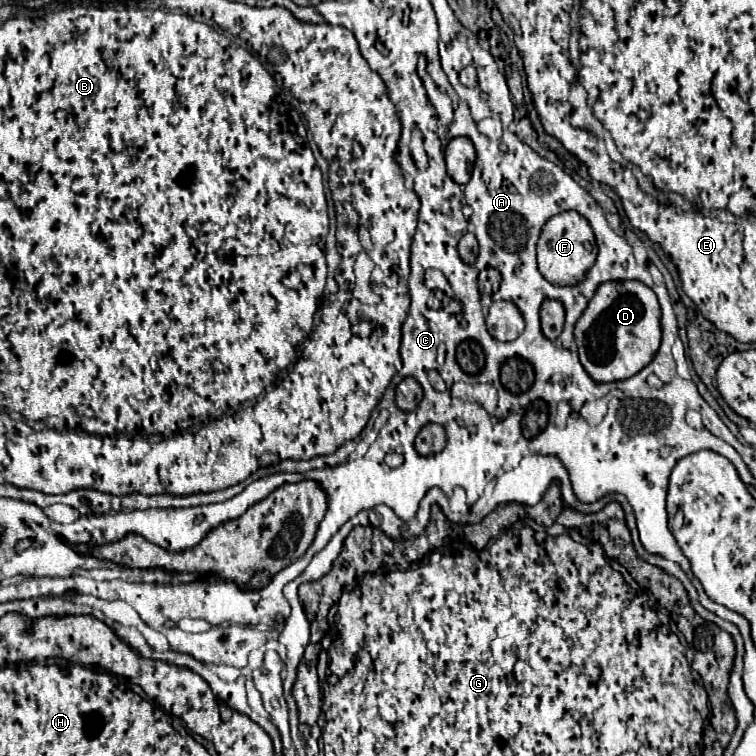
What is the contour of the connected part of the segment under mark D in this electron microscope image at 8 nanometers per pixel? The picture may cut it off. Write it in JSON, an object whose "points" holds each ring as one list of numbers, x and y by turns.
{"points":[[640,280,602,282,576,322,580,362,596,382,616,382,640,372,660,348,660,306,652,288]]}

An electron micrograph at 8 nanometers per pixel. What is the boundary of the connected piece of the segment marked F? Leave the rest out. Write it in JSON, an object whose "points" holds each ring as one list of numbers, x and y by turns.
{"points":[[564,210,564,212,552,216,542,226,542,234,538,238,536,252,538,252,538,268,548,282,560,284,560,286,578,284,584,278,586,270,596,260,594,232,592,232,588,220,584,216,580,216,576,210]]}

